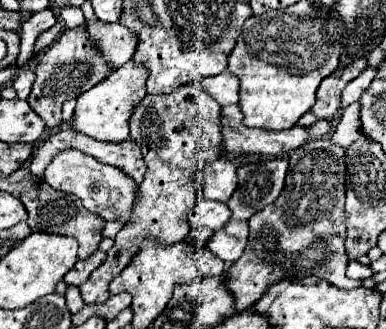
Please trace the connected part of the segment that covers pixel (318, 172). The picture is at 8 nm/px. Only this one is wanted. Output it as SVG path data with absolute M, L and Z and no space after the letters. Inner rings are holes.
M312 139L290 153L290 167L286 173L286 185L280 197L264 207L262 211L250 217L250 237L244 255L228 269L228 289L234 293L236 309L244 311L248 303L260 299L260 291L268 287L268 283L276 283L280 279L300 279L300 275L318 275L340 289L356 289L362 287L362 281L352 281L346 277L348 255L344 251L346 239L346 223L344 223L344 193L346 193L346 149L334 145L330 139Z

